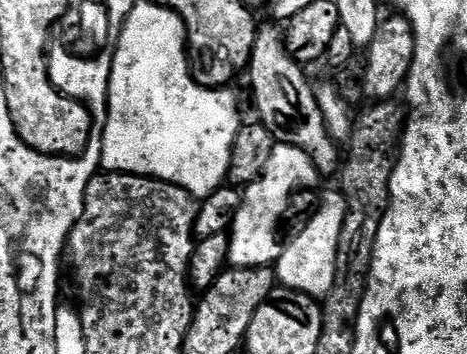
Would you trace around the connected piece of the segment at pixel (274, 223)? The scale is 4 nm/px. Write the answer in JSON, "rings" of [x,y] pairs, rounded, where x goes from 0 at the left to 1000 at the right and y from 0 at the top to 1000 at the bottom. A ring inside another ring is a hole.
{"rings":[[[589,407],[565,483],[546,511],[525,525],[514,585],[501,610],[501,633],[488,661],[493,672],[490,746],[505,760],[522,754],[585,751],[608,701],[608,681],[595,672],[595,644],[604,636],[604,610],[621,579],[630,545],[645,534],[672,534],[685,514],[681,475],[642,427],[642,415]]]}

